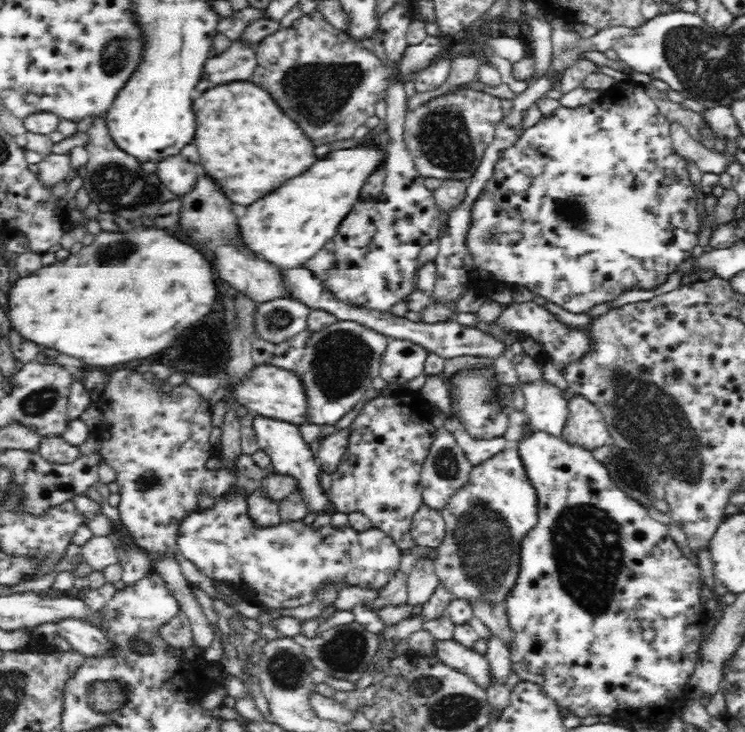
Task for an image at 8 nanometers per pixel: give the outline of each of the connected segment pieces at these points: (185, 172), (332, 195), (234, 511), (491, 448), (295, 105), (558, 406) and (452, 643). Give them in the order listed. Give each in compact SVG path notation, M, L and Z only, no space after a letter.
M178 154L158 159L155 173L174 194L186 192L194 182L196 164Z
M371 143L328 154L326 160L316 162L306 174L292 178L274 194L266 194L246 206L246 214L239 218L244 244L282 272L305 268L336 234L339 222L356 202L366 175L385 156Z
M244 484L212 498L210 506L198 505L188 509L181 519L174 535L176 551L214 581L229 582L239 594L243 590L256 590L256 598L262 599L261 604L270 610L308 608L318 600L320 592L328 588L336 588L338 592L349 586L378 590L394 578L403 557L391 538L374 527L358 531L349 525L330 523L316 528L314 522L303 522L303 519L287 519L275 525L261 526L250 514L248 490Z
M454 416L444 418L443 426L456 439L458 446L466 453L473 465L506 450L511 443L504 438L504 435L495 435L494 438L477 439L468 434L467 430L455 419Z
M312 11L303 13L291 28L280 29L278 32L274 32L274 34L266 36L266 38L260 42L258 49L255 50L257 67L252 75L251 81L253 83L260 84L260 86L266 86L266 90L270 90L270 92L272 92L272 94L282 102L282 106L286 106L286 112L288 112L294 120L298 120L298 124L306 130L306 134L310 134L310 136L314 138L314 142L316 142L316 144L324 144L324 142L338 142L338 140L354 138L353 134L356 128L364 124L367 117L375 115L374 105L376 102L379 100L385 100L386 90L394 86L396 82L401 82L402 85L406 84L406 82L412 82L412 76L417 72L424 70L432 60L434 60L442 50L446 50L446 48L448 48L448 40L444 38L444 35L428 35L418 44L408 44L408 46L404 48L404 52L402 52L400 58L390 61L380 55L374 54L368 45L362 46L360 42L352 40L349 36L346 36L346 33L343 30L338 29L327 20L324 20L324 18L322 18L316 11Z
M526 380L520 383L524 396L524 411L532 428L560 435L569 415L569 399L550 380Z
M434 638L431 642L433 655L448 666L457 667L465 671L470 677L477 679L486 688L488 673L487 660L483 654L460 644L456 639L442 640Z

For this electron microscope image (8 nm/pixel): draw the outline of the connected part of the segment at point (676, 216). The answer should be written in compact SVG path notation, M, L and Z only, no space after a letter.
M616 81L603 99L590 100L576 108L558 106L552 114L543 114L536 124L525 128L509 145L497 152L493 173L486 184L482 196L474 204L469 230L469 246L476 257L476 269L490 273L493 285L488 294L498 285L526 288L528 292L543 297L548 303L556 304L572 314L588 315L594 306L611 303L622 292L628 290L654 290L663 284L669 274L679 270L688 260L692 250L698 245L698 238L704 230L704 214L696 198L696 184L690 180L686 169L687 160L674 147L670 134L670 123L665 114L659 112L653 99L646 94L643 86L631 81Z

